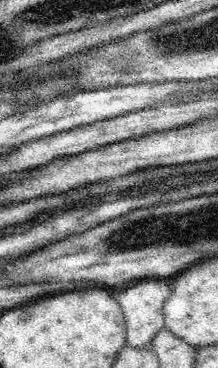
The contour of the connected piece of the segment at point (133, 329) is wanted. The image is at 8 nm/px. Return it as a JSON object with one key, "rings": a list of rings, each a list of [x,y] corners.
{"rings":[[[155,277],[130,283],[115,290],[114,297],[121,306],[126,322],[126,344],[131,348],[148,348],[157,333],[164,328],[164,304],[171,296],[171,286],[163,278]]]}

